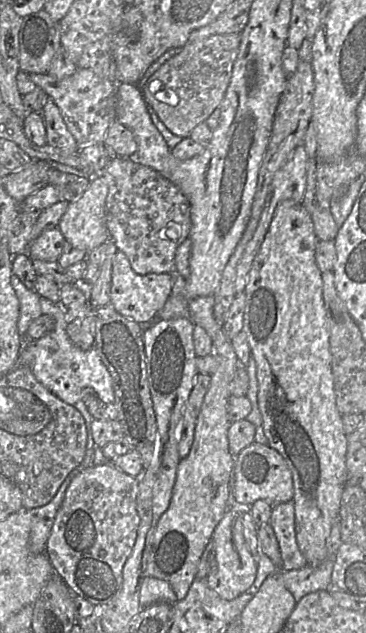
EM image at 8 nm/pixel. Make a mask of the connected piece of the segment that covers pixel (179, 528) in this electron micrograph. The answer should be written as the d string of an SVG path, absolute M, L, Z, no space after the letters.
M202 296L188 303L188 318L203 327L214 340L212 354L219 366L211 376L197 419L194 441L187 457L180 460L168 509L160 517L150 540L145 575L166 581L181 601L192 585L200 558L212 534L230 507L235 456L229 449L227 405L231 386L240 367L235 350L213 315L213 296Z

